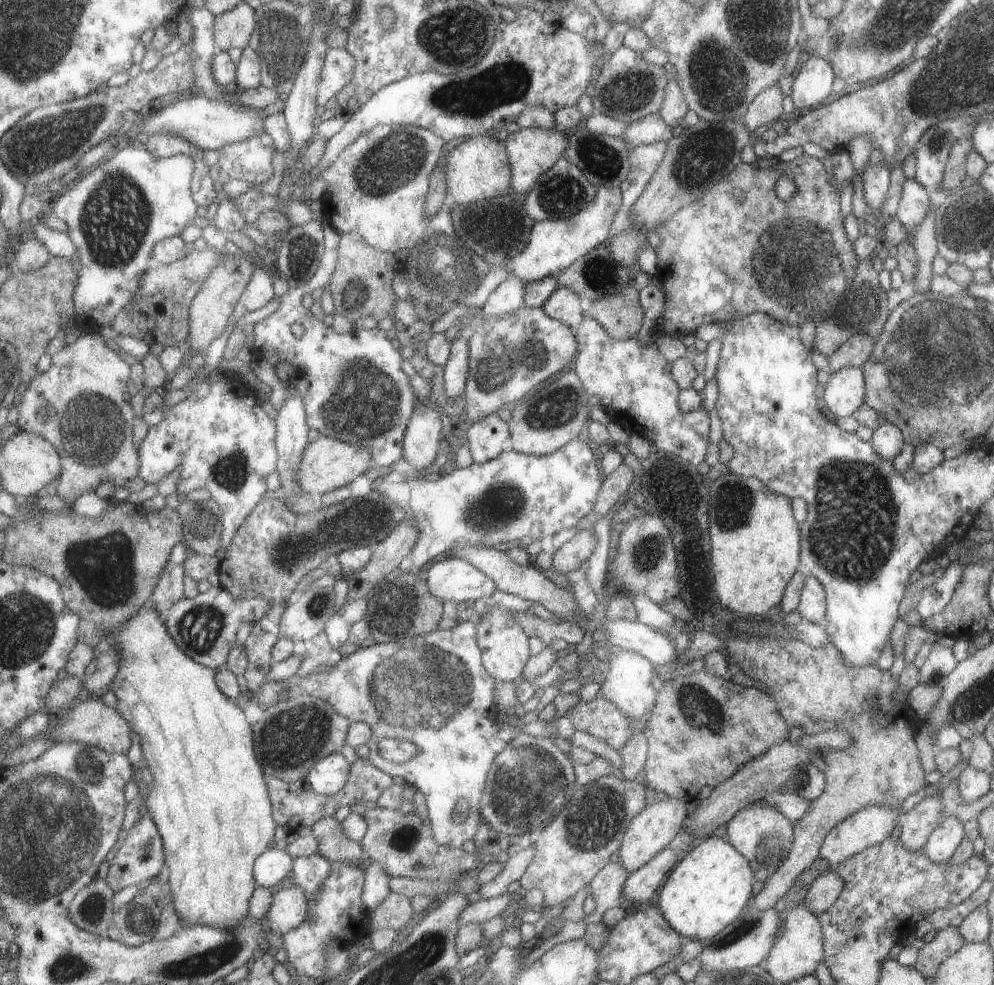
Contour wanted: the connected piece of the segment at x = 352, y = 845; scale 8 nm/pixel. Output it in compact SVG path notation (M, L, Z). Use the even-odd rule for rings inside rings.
M335 816L319 820L313 826L313 836L319 838L321 842L319 854L323 854L325 858L333 860L335 864L345 862L345 864L361 866L359 862L363 862L363 856L365 856L363 844L357 840L351 840Z

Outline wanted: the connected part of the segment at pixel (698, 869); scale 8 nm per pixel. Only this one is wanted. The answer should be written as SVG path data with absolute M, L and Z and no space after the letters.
M705 838L671 870L667 882L659 890L659 912L687 940L711 942L727 926L735 924L741 908L751 896L753 876L745 856L723 838Z

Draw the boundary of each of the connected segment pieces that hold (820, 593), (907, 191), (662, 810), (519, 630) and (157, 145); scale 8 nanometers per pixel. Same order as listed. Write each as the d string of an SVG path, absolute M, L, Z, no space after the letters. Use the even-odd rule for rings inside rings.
M813 576L803 578L803 588L801 588L801 600L797 606L797 612L801 620L809 620L813 624L823 622L825 616L825 590Z
M905 180L893 218L897 218L897 222L901 222L901 226L911 234L917 224L921 224L921 220L927 216L929 206L935 206L933 194L925 190L919 182Z
M659 796L651 804L647 804L643 808L643 812L639 812L639 816L631 822L631 828L627 830L623 848L619 850L619 856L621 856L623 864L627 866L629 874L635 874L637 870L645 868L655 856L659 856L659 852L665 850L679 836L679 832L683 830L685 818L689 818L687 808L685 808L685 800Z
M493 608L483 622L479 624L479 648L483 652L483 664L489 670L489 674L497 680L497 682L515 682L521 680L527 664L531 662L531 652L529 652L529 634L527 630L515 620L511 610L501 610L501 608Z
M153 136L153 138L149 138L145 148L161 160L183 156L183 154L191 156L195 160L195 178L191 184L193 194L195 194L195 202L199 206L209 208L209 204L217 196L217 188L215 188L215 182L209 178L209 166L203 166L203 162L201 162L201 154L203 154L201 148L191 146L189 142L173 138L173 136Z

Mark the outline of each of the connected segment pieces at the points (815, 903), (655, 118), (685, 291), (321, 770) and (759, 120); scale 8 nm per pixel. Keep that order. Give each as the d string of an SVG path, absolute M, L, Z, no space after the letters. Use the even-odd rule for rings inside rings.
M829 866L827 872L817 876L809 884L809 890L807 890L807 894L805 894L801 904L815 916L821 914L821 912L827 912L827 908L843 892L843 886L845 886L845 882L843 882L843 876L837 874L837 866Z
M653 114L647 118L641 118L639 122L633 122L625 128L621 140L631 146L649 146L655 142L671 142L679 130L669 126L661 114Z
M807 154L791 162L761 156L751 164L737 164L735 170L719 180L703 198L679 210L679 214L665 224L659 224L655 228L659 236L655 278L667 294L667 302L655 326L657 334L683 340L691 332L697 334L701 326L747 318L755 312L769 314L791 326L809 322L809 318L825 318L843 296L857 266L853 242L845 238L847 234L843 230L845 214L841 212L841 194L827 180L823 162ZM779 178L793 182L795 190L791 200L781 200L775 190L771 190Z
M331 754L315 764L315 768L305 776L305 784L317 794L335 796L339 794L351 780L351 764L347 758L339 754Z
M775 82L773 86L765 88L763 92L759 92L747 106L743 122L747 124L747 128L753 132L757 126L771 126L773 122L777 122L779 118L783 118L783 108L781 108L781 100L783 100L783 92L779 88L779 82Z

